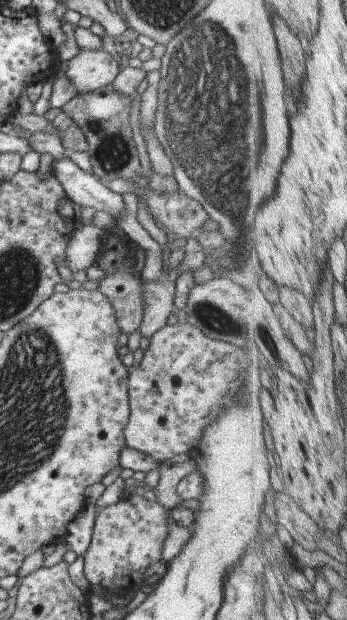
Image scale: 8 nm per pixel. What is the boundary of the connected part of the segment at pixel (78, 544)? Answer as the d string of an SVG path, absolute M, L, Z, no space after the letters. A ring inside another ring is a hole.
M85 503L84 509L80 509L80 513L70 523L68 523L65 541L70 549L77 556L83 556L90 545L90 536L92 533L92 525L96 517L97 509L93 504Z

